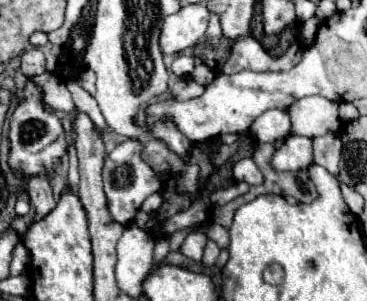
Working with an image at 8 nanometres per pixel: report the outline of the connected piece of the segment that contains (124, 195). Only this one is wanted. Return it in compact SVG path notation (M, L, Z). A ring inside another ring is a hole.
M124 141L120 143L104 161L104 193L108 199L108 209L112 213L114 221L120 221L122 225L128 225L136 211L140 209L142 201L150 197L152 193L162 189L162 179L158 179L158 173L152 171L152 167L142 159L144 145L140 141Z

